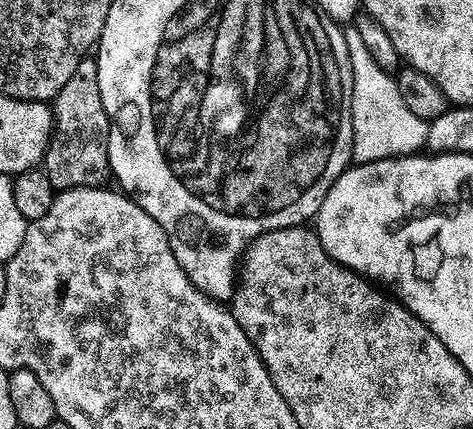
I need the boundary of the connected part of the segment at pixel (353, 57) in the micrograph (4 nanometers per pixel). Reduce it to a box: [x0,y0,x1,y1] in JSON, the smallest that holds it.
[343,25,429,162]

